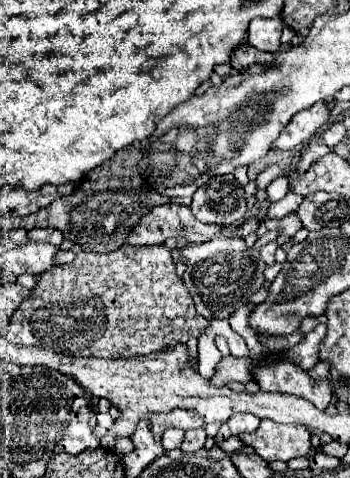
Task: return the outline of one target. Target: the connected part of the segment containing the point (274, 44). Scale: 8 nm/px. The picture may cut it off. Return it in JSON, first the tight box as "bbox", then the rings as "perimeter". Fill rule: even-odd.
{"bbox":[248,18,284,52],"perimeter":[[[256,18],[248,26],[248,40],[254,48],[262,52],[276,52],[280,46],[284,22],[282,18]]]}

